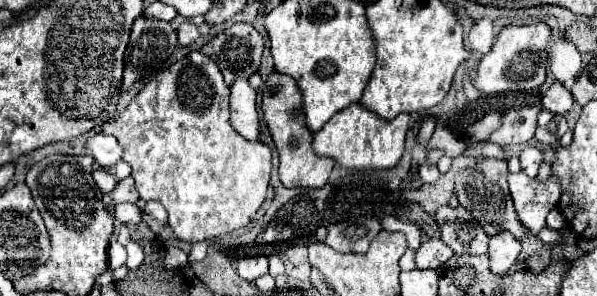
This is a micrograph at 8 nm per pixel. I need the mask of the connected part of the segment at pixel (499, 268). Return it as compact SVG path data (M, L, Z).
M498 233L490 237L490 271L496 275L506 275L516 263L518 253L520 241L516 241L510 233Z

